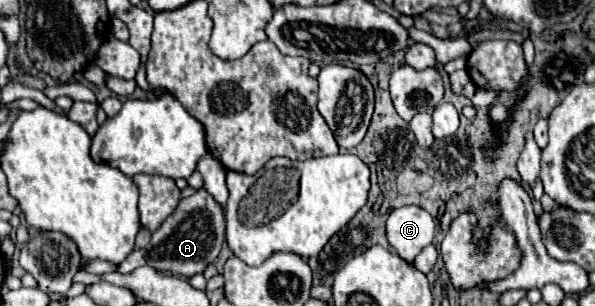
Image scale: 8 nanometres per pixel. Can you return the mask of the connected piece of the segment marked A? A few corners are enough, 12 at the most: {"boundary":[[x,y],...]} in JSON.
{"boundary":[[200,188],[130,252],[138,266],[202,274],[224,242],[224,210]]}

